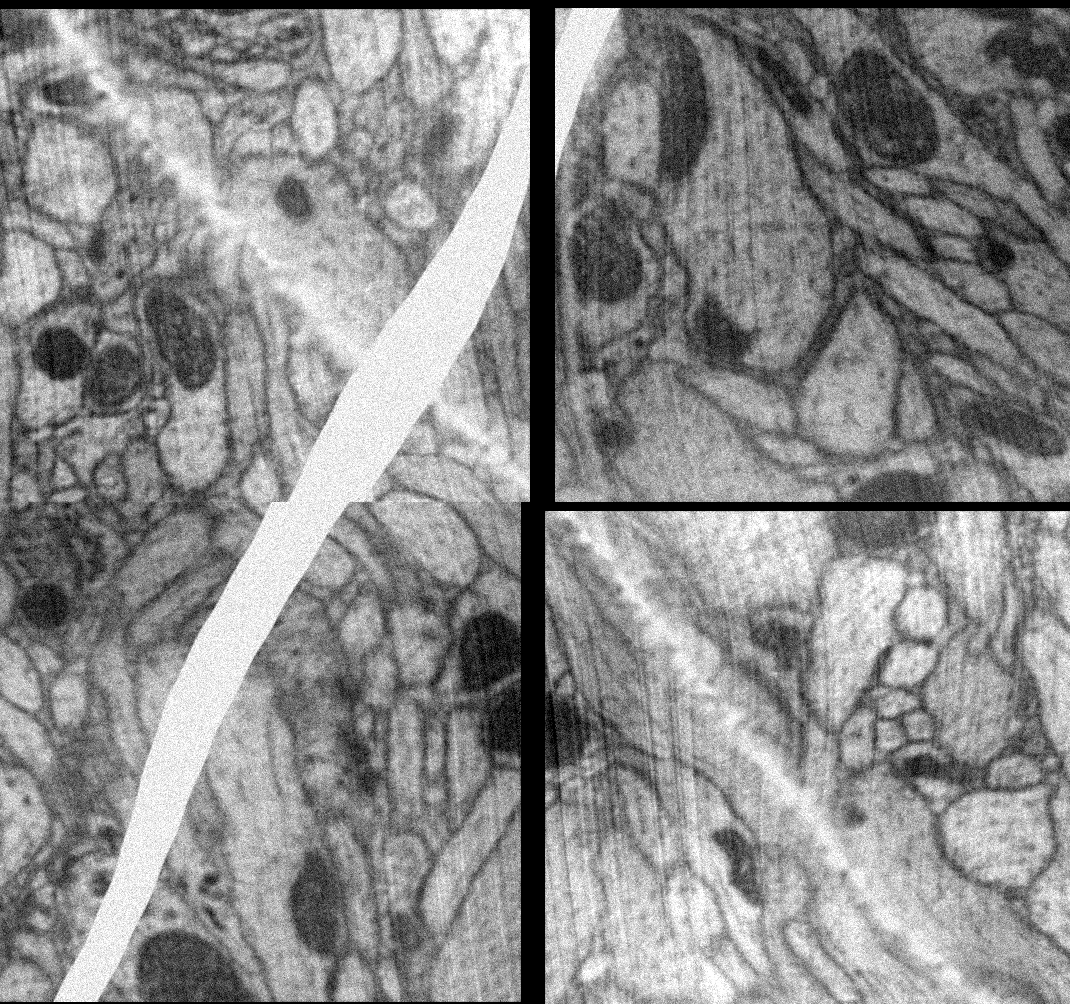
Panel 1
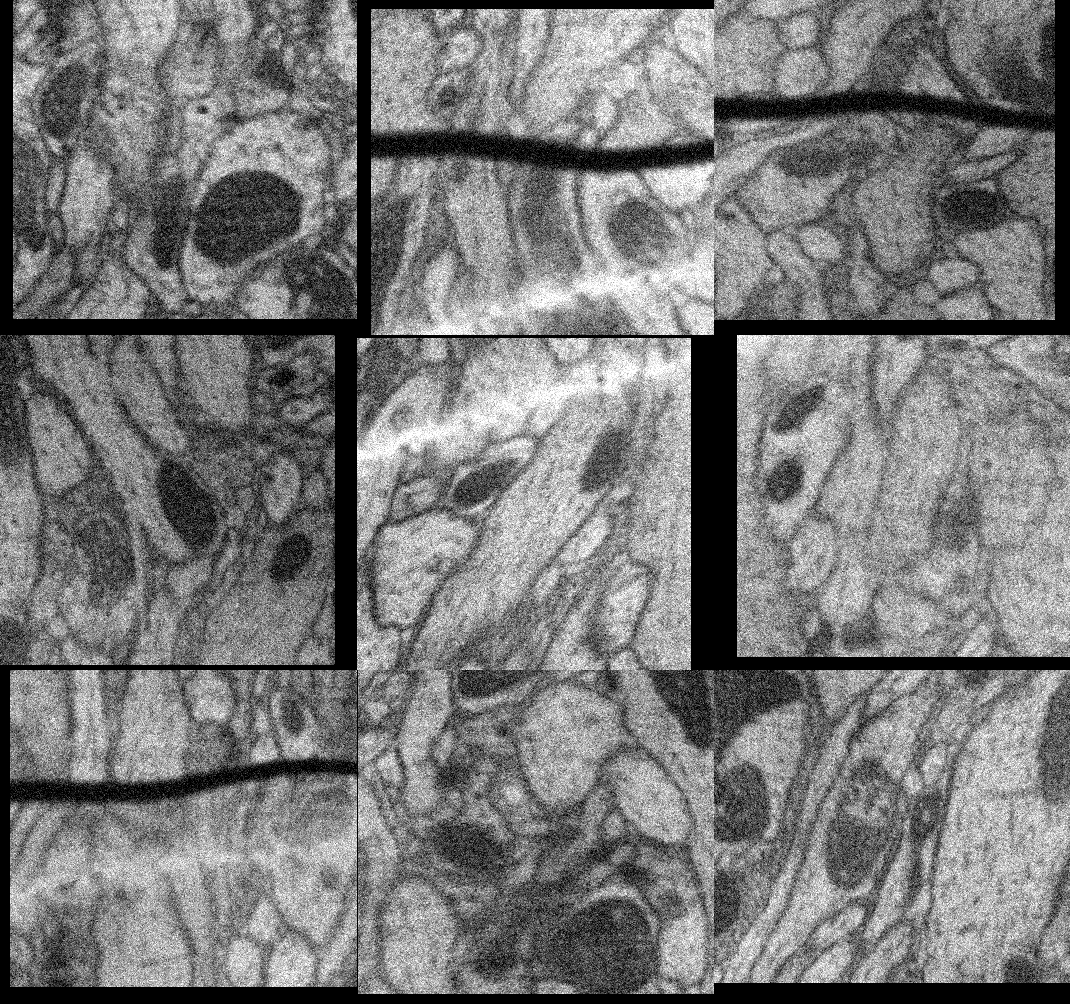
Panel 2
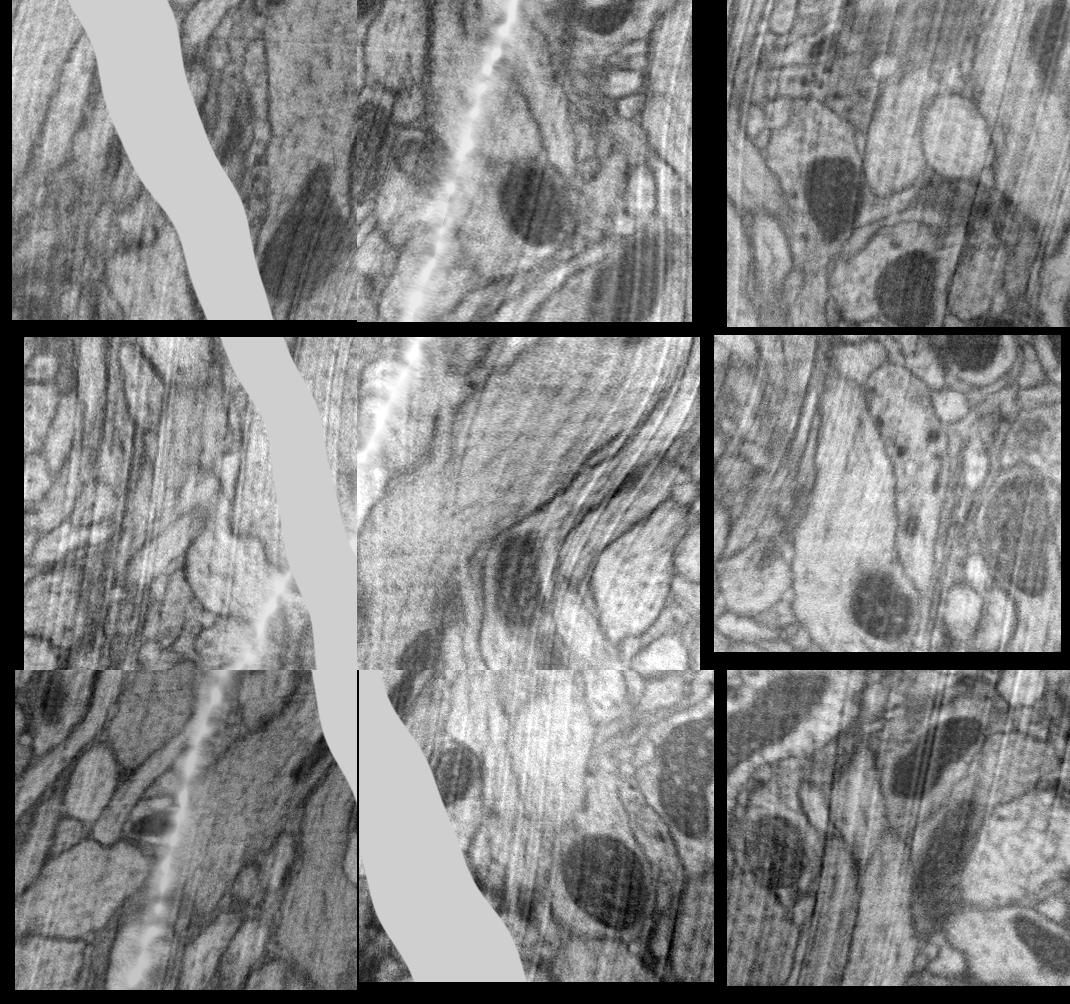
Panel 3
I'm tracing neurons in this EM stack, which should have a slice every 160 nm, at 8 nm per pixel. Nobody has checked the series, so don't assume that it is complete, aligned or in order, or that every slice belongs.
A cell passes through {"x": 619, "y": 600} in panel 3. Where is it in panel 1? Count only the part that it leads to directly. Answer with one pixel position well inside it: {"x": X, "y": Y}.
{"x": 437, "y": 540}

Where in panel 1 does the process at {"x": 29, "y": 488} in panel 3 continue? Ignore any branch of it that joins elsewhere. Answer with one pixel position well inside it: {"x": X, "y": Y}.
{"x": 1049, "y": 347}

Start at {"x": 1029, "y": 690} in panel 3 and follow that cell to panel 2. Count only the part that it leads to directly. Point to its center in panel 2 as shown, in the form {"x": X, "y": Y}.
{"x": 290, "y": 967}

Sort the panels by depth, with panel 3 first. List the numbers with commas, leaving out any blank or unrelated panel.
3, 2, 1

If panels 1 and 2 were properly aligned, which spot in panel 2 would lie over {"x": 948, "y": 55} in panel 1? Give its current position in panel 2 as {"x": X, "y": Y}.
{"x": 793, "y": 771}

